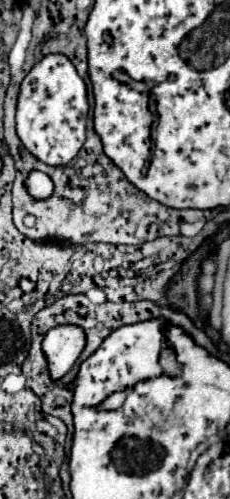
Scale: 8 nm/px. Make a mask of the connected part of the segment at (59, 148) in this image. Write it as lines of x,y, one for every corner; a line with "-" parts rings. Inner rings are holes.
49,54
23,78
17,98
17,136
21,144
49,166
65,166
85,142
89,102
87,88
75,66
63,54

